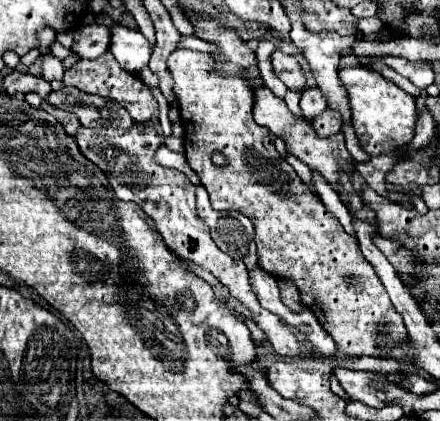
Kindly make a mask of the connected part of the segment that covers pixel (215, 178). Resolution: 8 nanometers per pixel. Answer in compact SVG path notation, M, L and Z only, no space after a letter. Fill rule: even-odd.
M175 50L175 52L171 54L171 64L169 64L169 72L173 74L173 80L175 80L173 92L175 92L175 96L177 96L179 110L181 110L181 122L183 122L183 128L185 128L185 136L183 136L185 156L187 156L189 166L199 174L201 184L203 184L205 190L209 192L211 206L213 206L215 210L235 210L235 212L245 214L249 220L253 220L255 238L257 238L259 266L261 266L265 272L273 274L273 276L279 276L279 278L285 278L285 280L295 282L295 286L297 286L299 292L301 292L301 302L319 318L321 326L333 336L333 340L335 340L335 344L337 344L337 348L339 348L341 354L345 354L345 356L387 356L385 346L387 346L387 344L389 344L389 346L401 344L401 342L407 338L407 332L405 332L403 318L401 318L401 316L397 314L397 310L393 308L393 304L391 304L391 300L389 300L389 296L387 296L387 292L385 292L385 288L383 288L379 276L375 276L375 270L371 268L371 264L369 264L369 262L363 258L363 254L359 252L357 240L351 238L351 236L343 230L343 226L339 224L339 220L335 220L335 216L331 216L331 212L327 212L327 208L323 206L323 202L319 202L319 198L309 190L309 186L305 186L305 184L299 180L297 172L277 154L275 144L273 144L275 136L273 136L271 132L267 132L267 128L255 124L255 120L253 120L253 90L251 90L249 82L247 82L245 78L241 78L241 76L221 76L221 74L215 72L213 66L215 66L215 64L213 64L213 60L211 60L209 54L205 54L205 52L193 52L193 50ZM215 150L219 150L219 152L223 152L223 154L227 156L229 164L227 164L225 168L213 166L211 154L213 154ZM381 320L389 320L387 332L379 332L379 322L381 322Z

